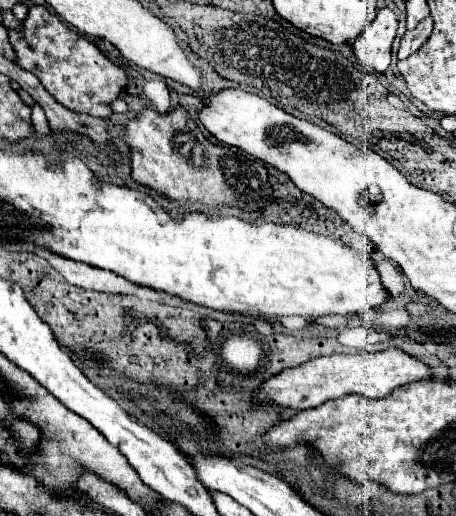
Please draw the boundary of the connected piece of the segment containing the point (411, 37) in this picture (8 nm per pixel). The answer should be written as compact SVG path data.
M427 16L425 20L421 20L421 24L411 30L411 32L405 32L403 38L401 38L401 44L399 44L399 60L405 60L409 58L411 54L415 54L427 40L427 36L431 34L431 28L433 28L433 18Z

